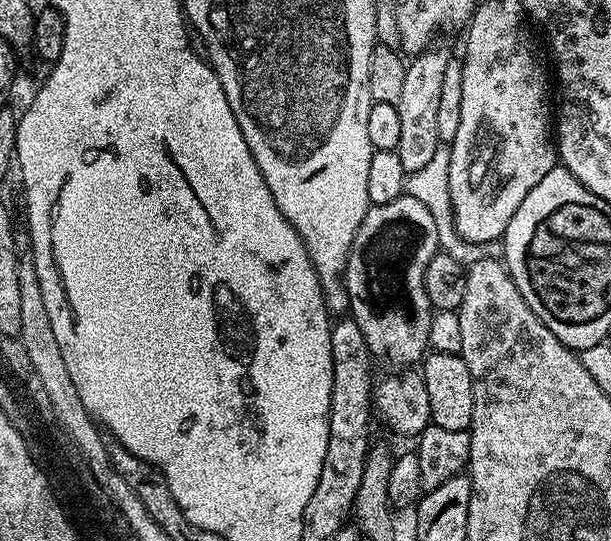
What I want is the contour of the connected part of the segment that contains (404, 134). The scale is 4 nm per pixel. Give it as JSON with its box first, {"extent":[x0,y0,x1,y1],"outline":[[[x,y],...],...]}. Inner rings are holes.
{"extent":[395,48,449,175],"outline":[[[429,48],[417,53],[413,62],[406,65],[406,81],[402,83],[402,93],[398,96],[399,139],[395,152],[398,160],[402,160],[405,175],[418,172],[418,168],[430,161],[434,152],[442,144],[438,136],[438,99],[442,93],[442,80],[446,77],[446,64],[449,51]]]}

